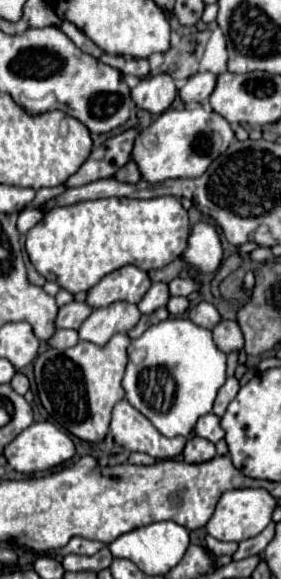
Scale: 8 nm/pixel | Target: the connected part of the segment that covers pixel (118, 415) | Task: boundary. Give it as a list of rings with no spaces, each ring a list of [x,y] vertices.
[[[127,399],[119,401],[113,407],[111,435],[115,437],[117,445],[129,451],[149,453],[155,459],[171,459],[179,455],[187,443],[185,437],[167,439],[165,435],[161,435],[153,427],[153,423],[143,413],[139,413]]]

